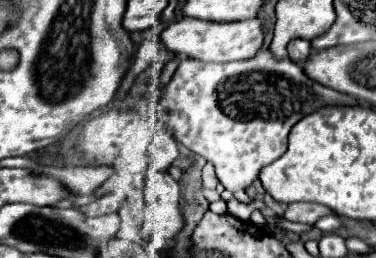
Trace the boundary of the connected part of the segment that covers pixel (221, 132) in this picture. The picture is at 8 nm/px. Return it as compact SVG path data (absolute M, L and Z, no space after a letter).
M260 50L254 58L238 62L206 64L206 62L192 62L188 58L182 60L168 86L162 90L162 98L156 104L156 112L158 120L172 130L174 138L180 144L184 144L188 150L214 164L216 176L224 188L232 190L240 202L250 203L252 198L244 192L244 188L258 178L262 166L274 162L284 154L288 144L286 136L290 128L300 118L312 114L312 110L318 110L320 106L326 104L358 104L358 102L352 100L348 94L340 94L332 88L312 82L304 74L298 62L292 62L288 58L274 60L270 50Z

